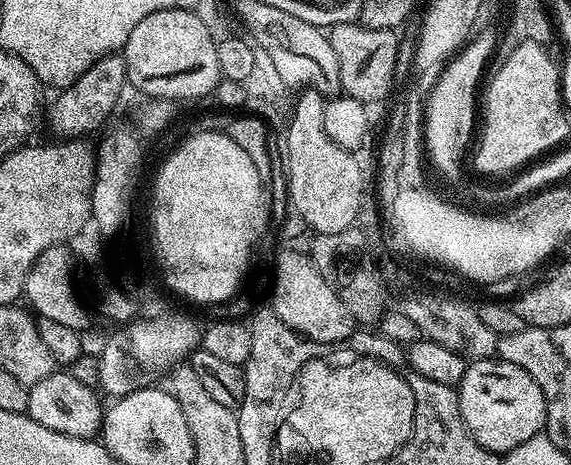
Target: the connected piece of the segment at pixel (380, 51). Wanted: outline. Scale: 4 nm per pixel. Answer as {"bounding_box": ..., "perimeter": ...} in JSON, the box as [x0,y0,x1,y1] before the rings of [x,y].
{"bounding_box":[329,21,401,104],"perimeter":[[[358,21],[332,26],[329,37],[333,46],[333,56],[337,56],[337,72],[342,93],[356,98],[364,104],[374,104],[382,89],[395,86],[395,65],[400,65],[401,49],[395,30],[374,30]]]}

